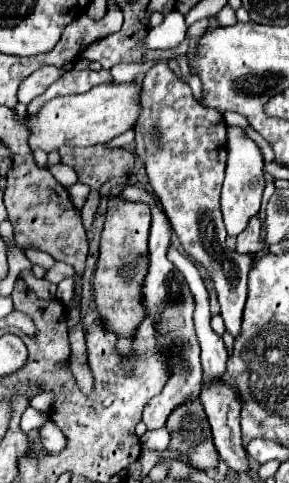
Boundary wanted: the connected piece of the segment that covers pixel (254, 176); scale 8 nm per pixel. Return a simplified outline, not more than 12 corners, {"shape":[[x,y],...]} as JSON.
{"shape":[[228,126],[222,214],[236,236],[260,210],[264,158]]}

